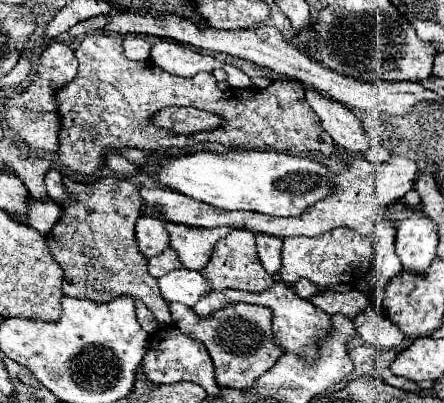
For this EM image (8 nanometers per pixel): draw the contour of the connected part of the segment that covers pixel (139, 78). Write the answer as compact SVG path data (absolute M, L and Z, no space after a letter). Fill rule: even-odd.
M98 31L88 33L74 53L80 63L78 75L68 87L60 89L56 95L62 117L58 157L66 169L82 175L96 173L98 167L104 163L104 153L118 147L136 147L144 151L184 151L202 141L218 141L226 147L240 147L246 143L242 149L272 147L276 151L292 155L332 155L334 143L340 149L350 151L350 155L362 155L370 149L370 137L362 129L360 119L348 107L320 95L314 89L306 89L304 95L304 87L296 79L278 79L272 81L266 89L228 87L220 91L212 73L202 71L186 79L166 73L152 59L130 61L122 49L122 37ZM170 105L196 107L214 113L222 117L222 127L214 131L200 131L194 135L162 131L160 127L150 123L150 119L160 109Z

